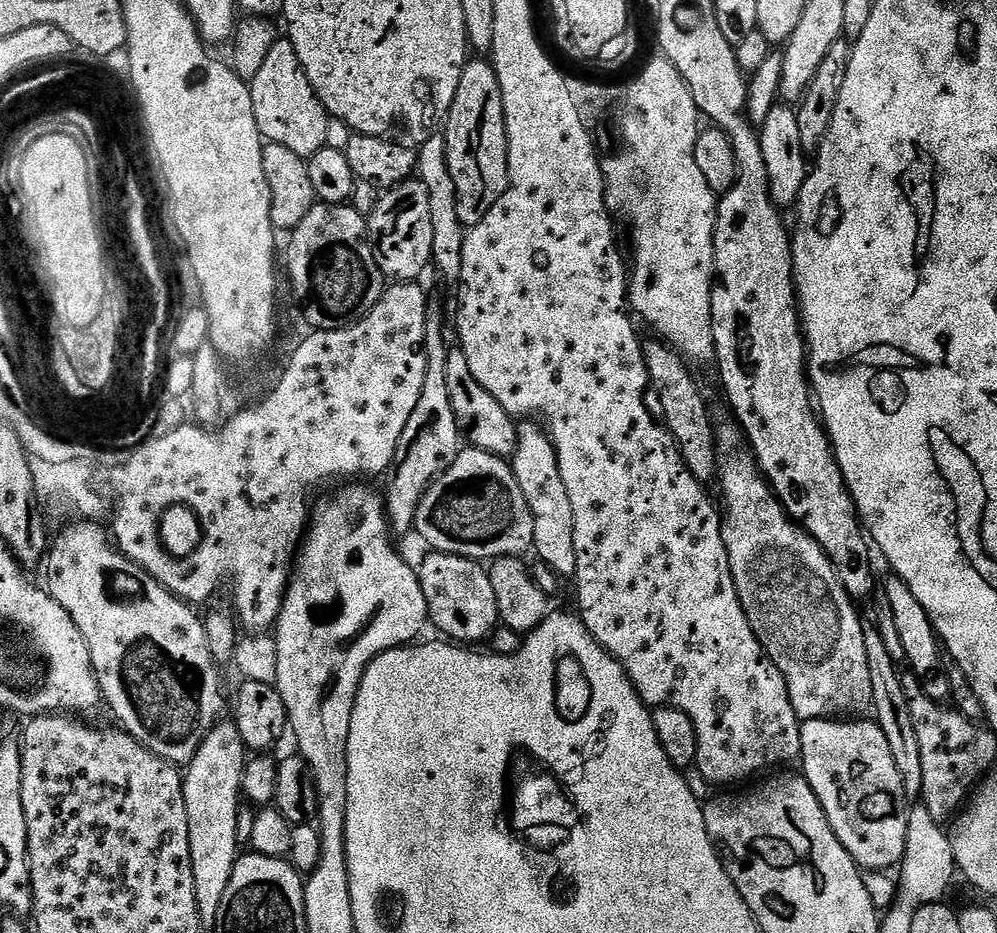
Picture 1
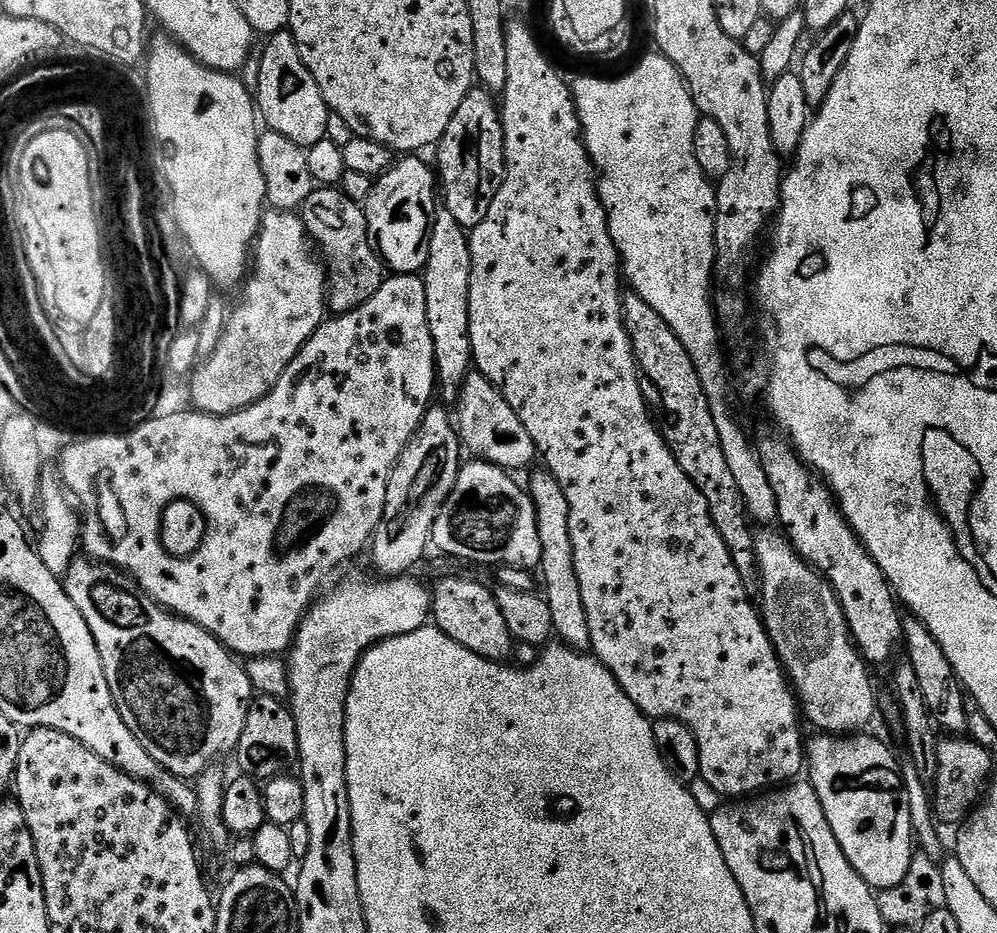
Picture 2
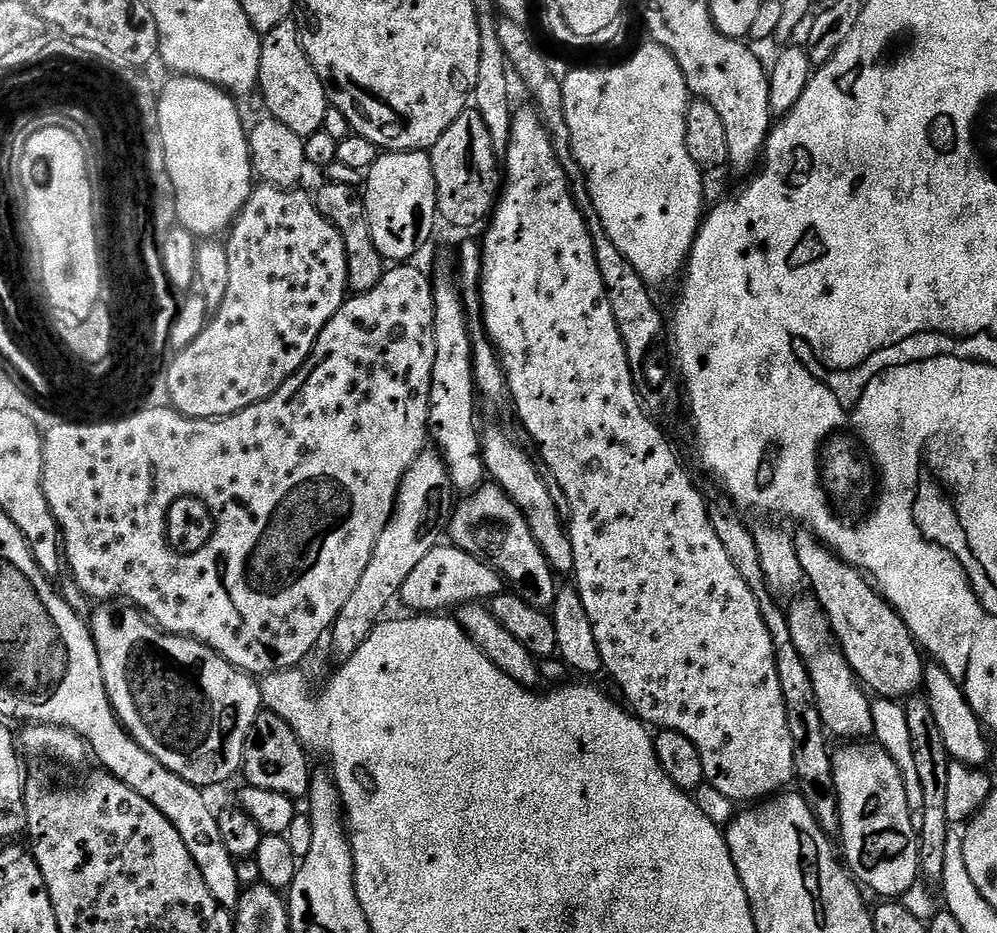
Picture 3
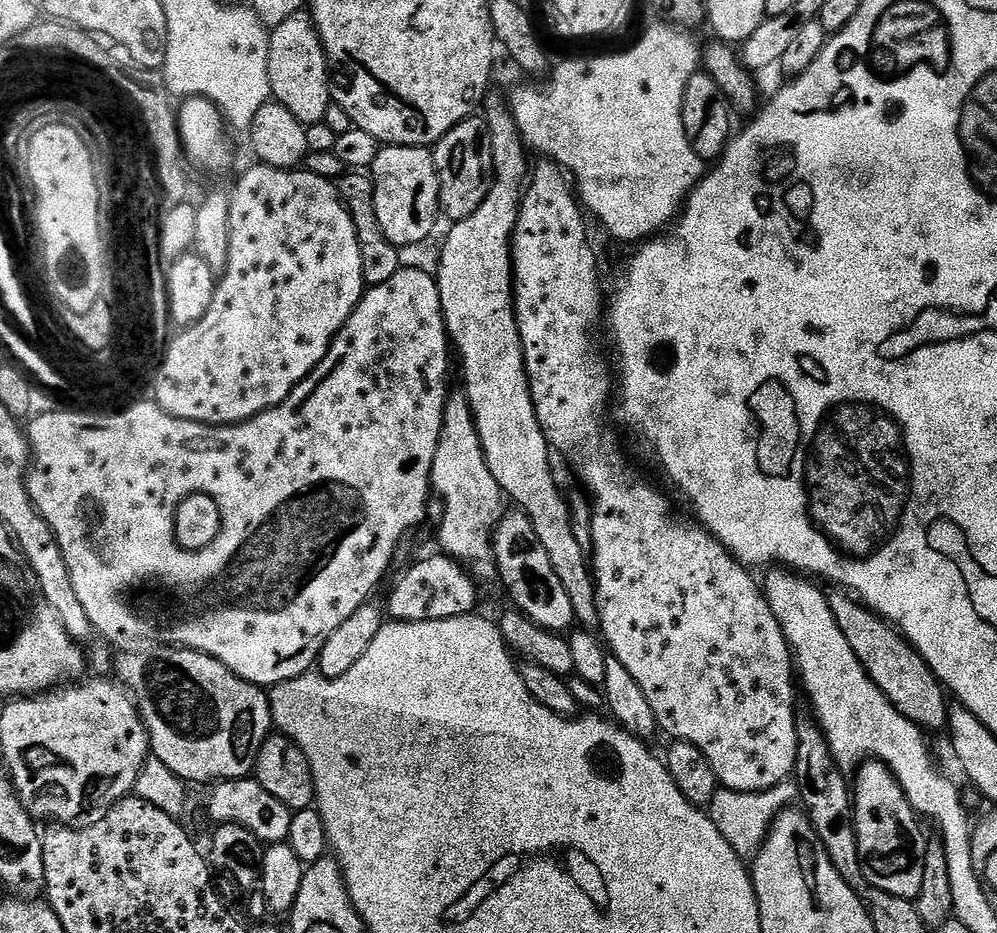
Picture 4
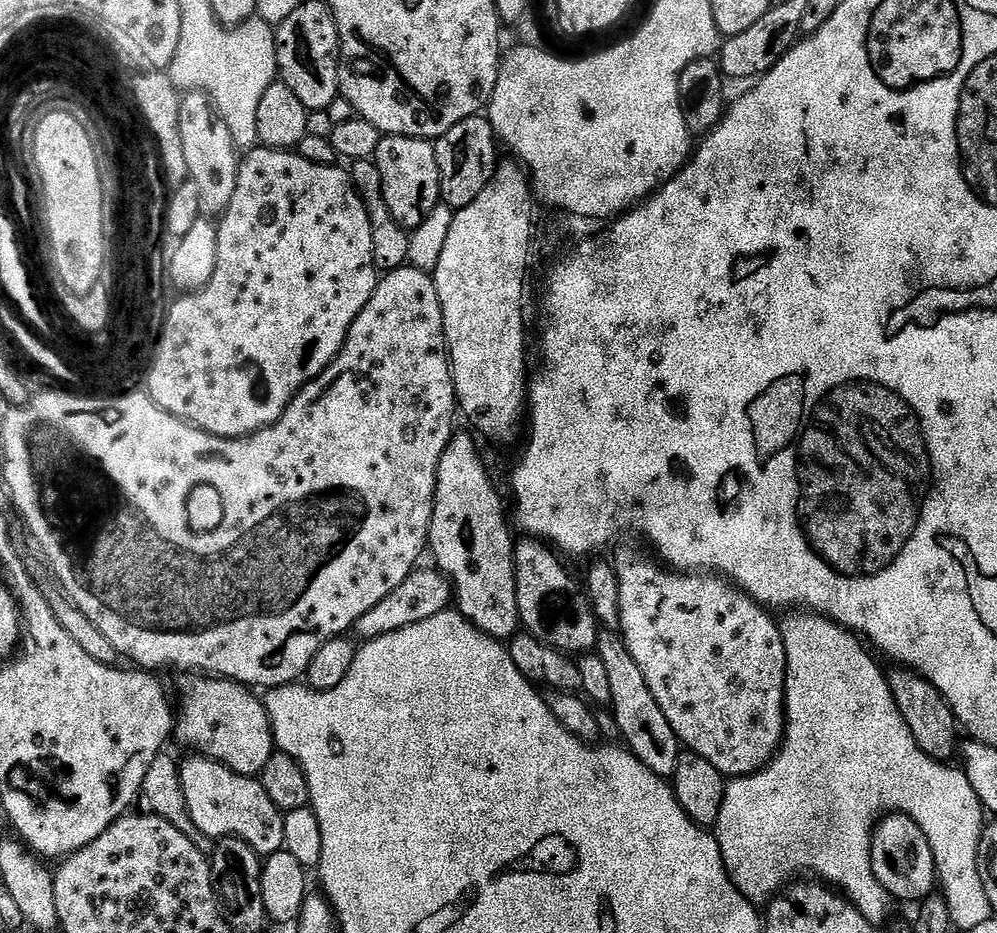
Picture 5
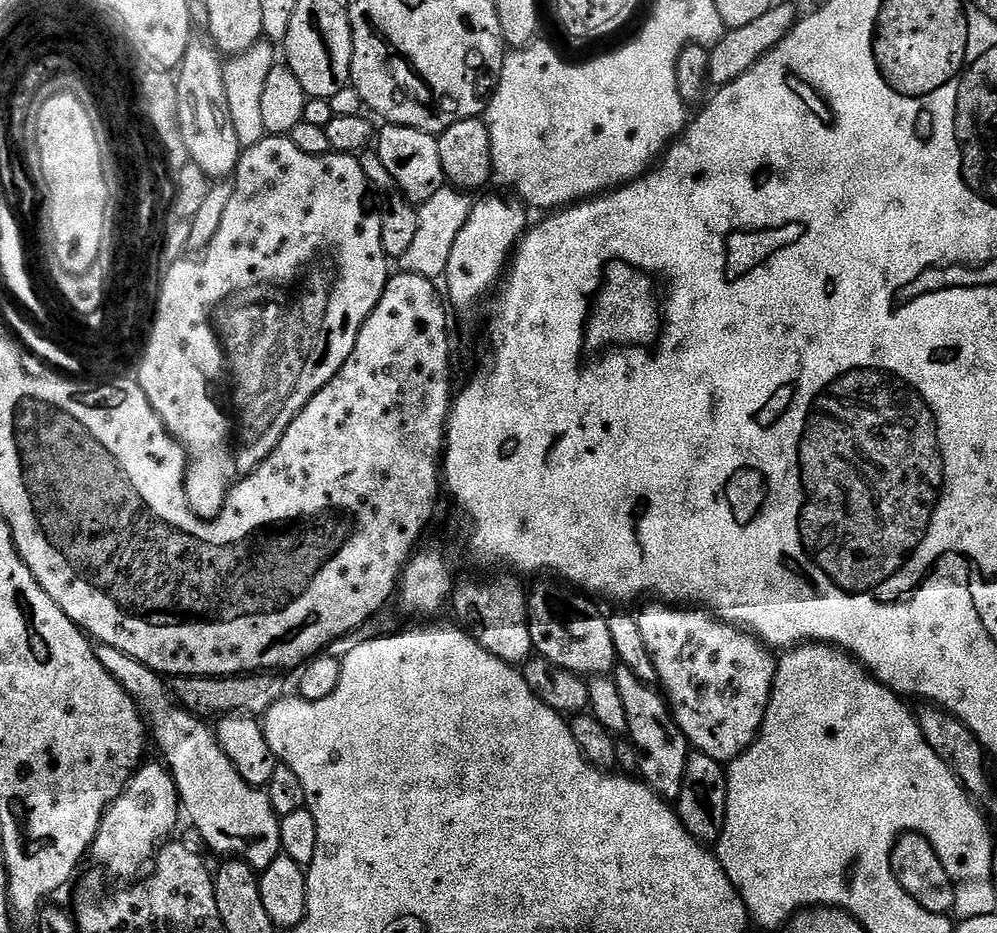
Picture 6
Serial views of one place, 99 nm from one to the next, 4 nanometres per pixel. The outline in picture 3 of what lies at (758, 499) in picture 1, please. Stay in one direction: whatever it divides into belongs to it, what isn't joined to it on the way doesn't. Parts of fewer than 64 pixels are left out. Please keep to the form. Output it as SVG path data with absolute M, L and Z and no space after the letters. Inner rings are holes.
M808 594L801 600L795 600L786 608L790 638L794 638L794 646L806 662L810 682L814 682L814 698L818 698L818 714L822 714L825 729L833 737L841 736L841 741L844 742L867 741L876 730L872 717L873 701L869 693L858 683L840 651L833 637L828 615L822 610L820 603Z

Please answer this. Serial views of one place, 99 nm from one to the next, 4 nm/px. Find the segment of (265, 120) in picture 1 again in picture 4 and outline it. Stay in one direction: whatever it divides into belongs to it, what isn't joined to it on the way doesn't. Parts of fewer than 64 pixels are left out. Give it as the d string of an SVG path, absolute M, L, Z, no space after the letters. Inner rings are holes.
M307 11L294 13L286 22L271 29L268 41L268 69L272 100L286 106L298 122L305 126L323 121L329 104L332 103L332 85L328 55L320 45L316 24Z

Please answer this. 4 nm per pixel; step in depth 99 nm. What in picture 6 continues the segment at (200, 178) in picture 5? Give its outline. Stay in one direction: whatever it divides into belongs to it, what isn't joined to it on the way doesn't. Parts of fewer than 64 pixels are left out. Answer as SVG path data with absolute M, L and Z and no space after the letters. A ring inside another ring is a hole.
M194 34L176 76L178 118L189 159L216 182L235 173L242 151L230 118L223 65L219 49L205 35Z

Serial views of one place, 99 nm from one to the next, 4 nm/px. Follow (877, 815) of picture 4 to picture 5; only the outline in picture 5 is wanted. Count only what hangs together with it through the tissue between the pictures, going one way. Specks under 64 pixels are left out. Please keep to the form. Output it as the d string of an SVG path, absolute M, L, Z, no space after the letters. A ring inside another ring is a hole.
M900 812L885 815L872 833L872 869L878 882L882 882L884 889L897 901L921 902L938 888L936 859L930 850L930 842L920 827Z

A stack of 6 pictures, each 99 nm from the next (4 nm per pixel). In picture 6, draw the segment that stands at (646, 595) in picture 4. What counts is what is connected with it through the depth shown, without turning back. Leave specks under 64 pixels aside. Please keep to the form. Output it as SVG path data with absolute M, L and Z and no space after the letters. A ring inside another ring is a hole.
M655 603L646 605L641 612L637 611L635 618L638 630L642 630L642 638L646 641L646 650L650 650L650 658L654 658L658 684L668 707L672 709L676 725L695 751L704 752L721 762L736 760L756 741L766 718L776 673L777 657L773 649L757 640L751 632L745 632L735 624L725 624L707 610Z

